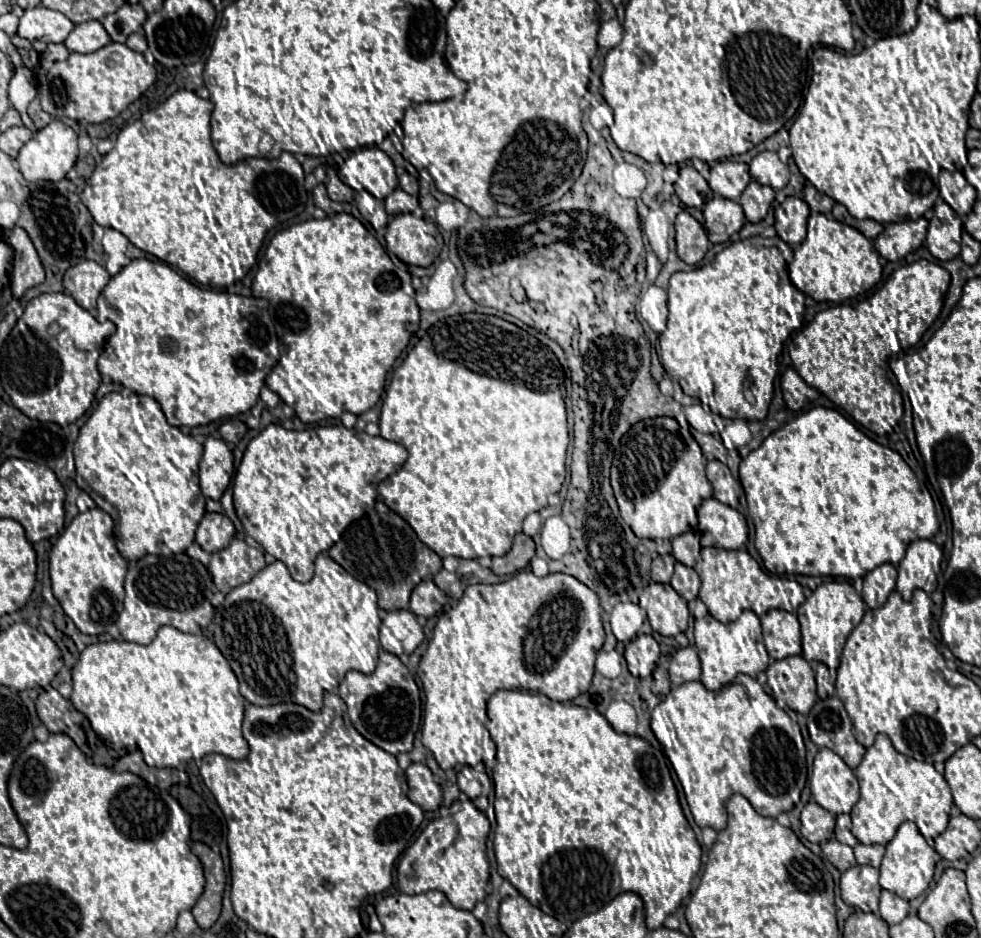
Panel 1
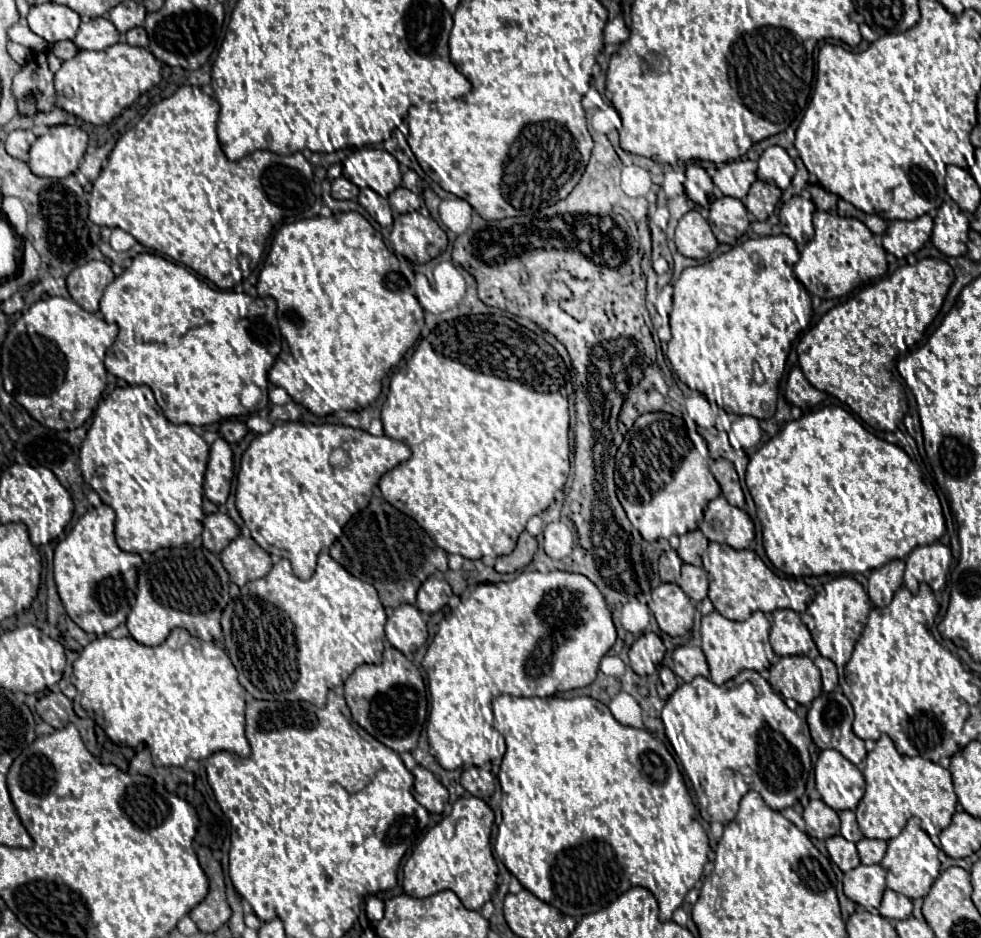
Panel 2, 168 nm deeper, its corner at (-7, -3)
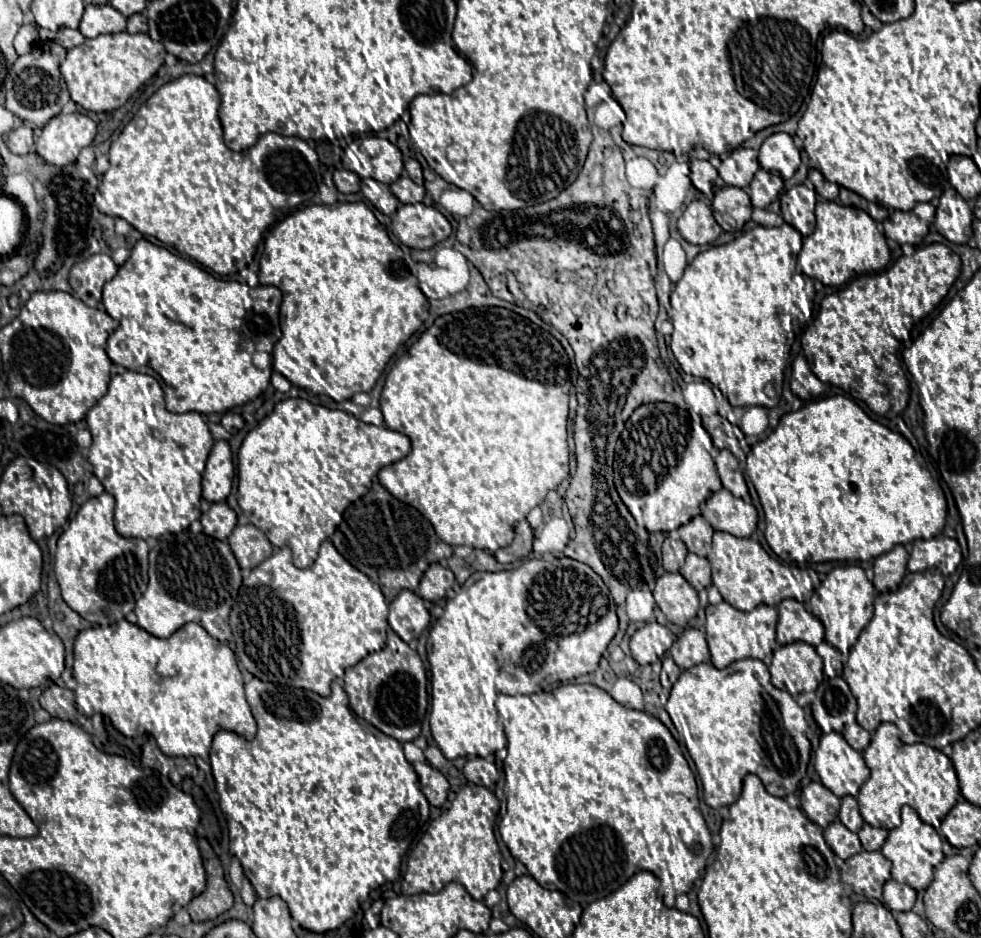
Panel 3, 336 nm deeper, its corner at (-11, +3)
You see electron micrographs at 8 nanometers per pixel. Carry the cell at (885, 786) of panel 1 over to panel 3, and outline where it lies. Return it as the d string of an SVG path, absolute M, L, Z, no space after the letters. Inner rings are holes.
M886 722L878 726L870 746L864 750L864 760L872 774L860 788L858 804L864 822L874 828L896 828L900 824L900 808L908 804L926 824L938 830L940 822L960 796L958 778L950 758L926 744L902 744L894 724Z

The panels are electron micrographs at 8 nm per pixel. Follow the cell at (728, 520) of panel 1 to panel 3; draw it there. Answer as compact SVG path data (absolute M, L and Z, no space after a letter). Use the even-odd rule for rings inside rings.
M726 488L714 492L714 496L708 498L704 518L714 530L740 538L748 538L756 530L758 522L756 508L752 504L746 504L742 498L732 496Z

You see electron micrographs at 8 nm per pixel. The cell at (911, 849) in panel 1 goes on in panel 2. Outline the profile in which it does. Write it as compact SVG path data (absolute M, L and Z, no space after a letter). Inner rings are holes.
M910 818L900 836L892 838L888 842L886 856L882 858L882 866L886 868L886 886L892 888L898 894L904 894L908 898L924 898L924 894L930 892L932 882L940 874L940 860L938 860L938 848L932 844L930 836L920 828L918 818Z

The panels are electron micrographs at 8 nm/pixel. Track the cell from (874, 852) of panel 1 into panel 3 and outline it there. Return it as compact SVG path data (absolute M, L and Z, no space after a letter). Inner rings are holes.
M864 824L858 832L860 836L860 842L864 846L864 850L872 852L872 850L880 850L882 844L886 842L886 836L888 836L888 830L884 828L872 828L870 824Z

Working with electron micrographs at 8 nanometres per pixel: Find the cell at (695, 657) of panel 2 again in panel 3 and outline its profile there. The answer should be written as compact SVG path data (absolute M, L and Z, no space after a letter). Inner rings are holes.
M696 628L684 630L684 634L678 638L678 642L672 644L670 656L682 670L688 670L702 662L710 662L710 650L708 650L704 632L696 630Z

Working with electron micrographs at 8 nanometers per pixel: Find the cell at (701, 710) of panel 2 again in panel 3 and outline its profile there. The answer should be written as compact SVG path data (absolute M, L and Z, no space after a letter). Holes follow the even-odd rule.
M744 658L724 670L712 664L684 670L670 692L666 712L684 738L704 786L704 802L712 808L732 806L740 798L746 774L756 774L766 792L780 798L794 794L806 776L810 760L804 738L806 714L788 692L772 686L770 672L760 660Z

